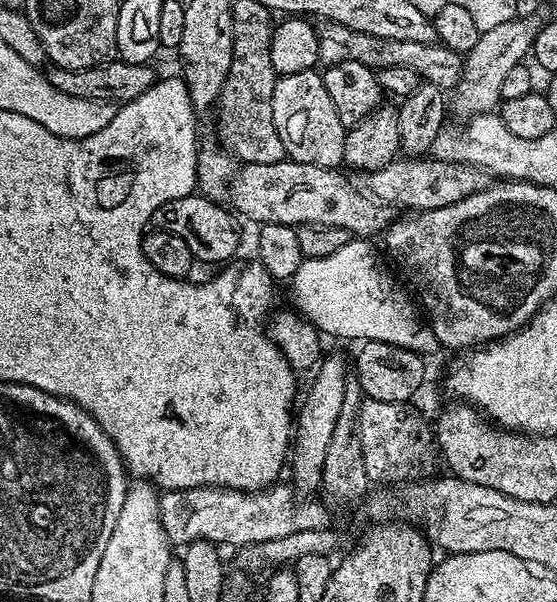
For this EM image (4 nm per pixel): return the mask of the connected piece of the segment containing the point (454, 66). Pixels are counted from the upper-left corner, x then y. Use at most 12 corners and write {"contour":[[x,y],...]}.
{"contour":[[317,26],[318,59],[414,73],[450,91],[463,54],[441,43],[389,41]]}

